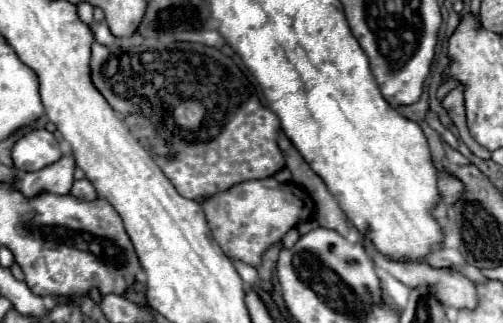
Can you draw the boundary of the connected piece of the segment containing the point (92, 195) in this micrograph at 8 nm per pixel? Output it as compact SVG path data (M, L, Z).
M87 179L77 181L77 199L83 199L83 201L95 201L97 199L97 191Z

